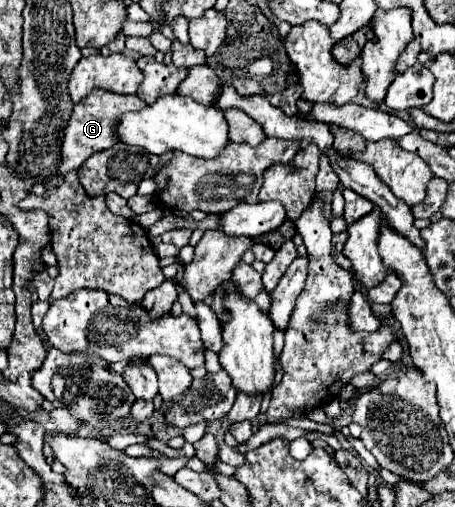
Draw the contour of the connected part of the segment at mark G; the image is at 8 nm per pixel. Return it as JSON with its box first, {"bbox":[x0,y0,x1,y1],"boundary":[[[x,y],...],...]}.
{"bbox":[59,90,147,176],"boundary":[[[93,90],[85,102],[79,102],[73,108],[69,126],[65,128],[65,138],[63,138],[63,146],[61,146],[61,166],[59,172],[63,176],[67,176],[69,172],[79,170],[81,164],[85,164],[85,160],[95,154],[101,152],[105,148],[111,148],[113,144],[117,144],[117,134],[113,134],[113,126],[117,124],[117,118],[121,118],[121,114],[129,112],[129,110],[141,110],[147,104],[141,102],[141,98],[137,96],[121,96],[121,94],[113,94],[107,90]]]}

